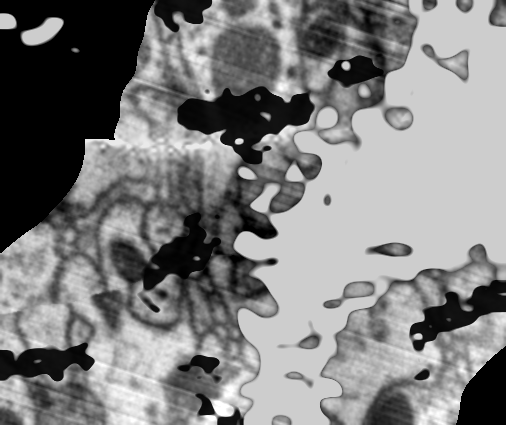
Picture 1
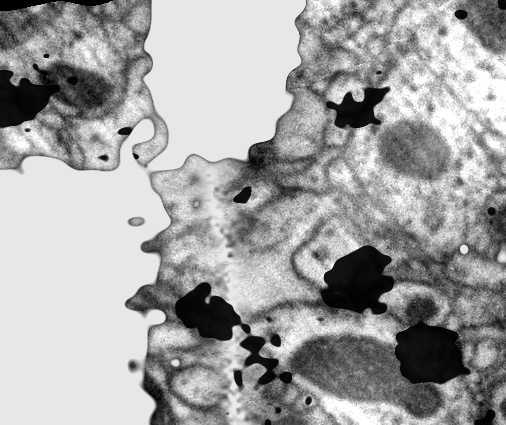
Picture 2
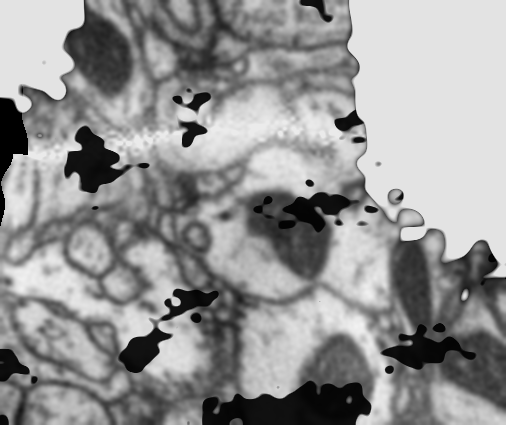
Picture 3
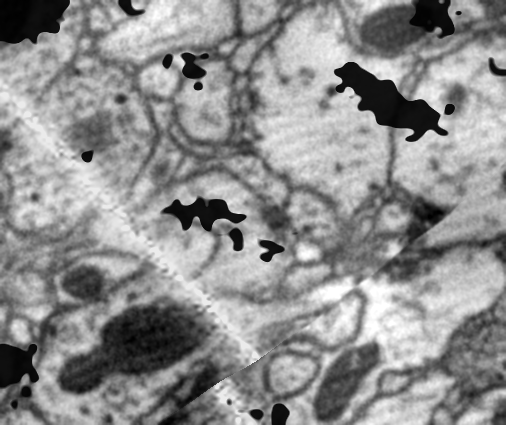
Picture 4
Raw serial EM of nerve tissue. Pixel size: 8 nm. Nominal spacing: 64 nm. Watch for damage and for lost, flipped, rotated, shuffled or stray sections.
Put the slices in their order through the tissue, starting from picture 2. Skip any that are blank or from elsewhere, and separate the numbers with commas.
2, 4, 1, 3

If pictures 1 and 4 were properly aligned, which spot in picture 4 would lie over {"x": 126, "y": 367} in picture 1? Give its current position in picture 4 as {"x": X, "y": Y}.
{"x": 407, "y": 325}

